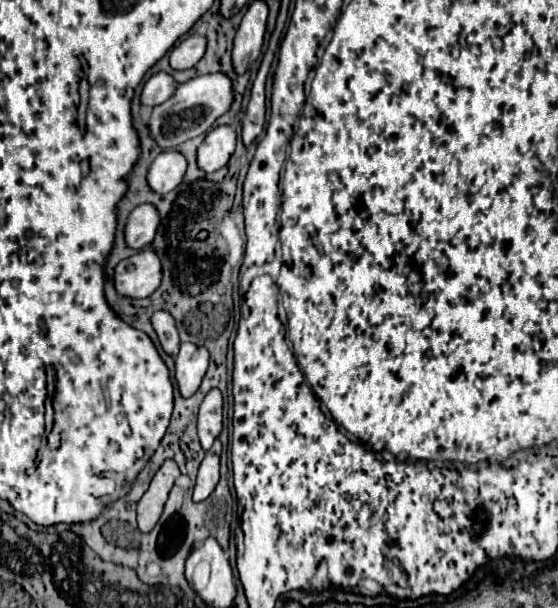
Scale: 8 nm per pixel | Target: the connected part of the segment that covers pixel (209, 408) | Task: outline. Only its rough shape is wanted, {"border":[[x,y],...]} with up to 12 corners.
{"border":[[212,388],[200,404],[198,438],[204,450],[222,430],[222,394]]}

